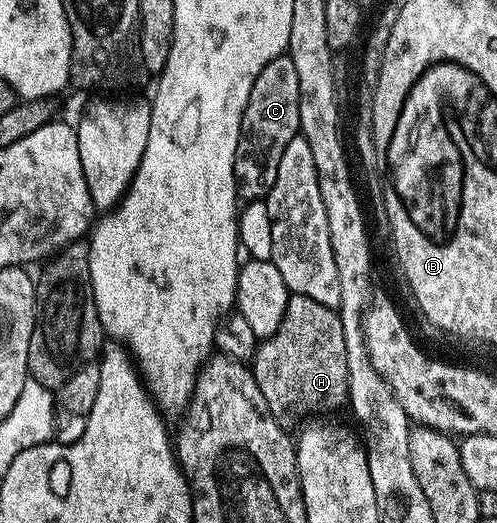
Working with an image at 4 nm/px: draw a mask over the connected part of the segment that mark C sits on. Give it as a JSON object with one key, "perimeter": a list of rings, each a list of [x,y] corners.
{"perimeter":[[[290,56],[275,57],[262,67],[258,79],[254,79],[254,87],[250,91],[250,99],[246,103],[246,111],[242,115],[238,147],[234,155],[234,179],[236,195],[241,202],[262,201],[274,187],[274,179],[278,179],[278,163],[282,163],[282,151],[286,151],[286,143],[297,137],[300,131],[300,96],[298,95],[298,71],[294,67],[294,59]]]}

